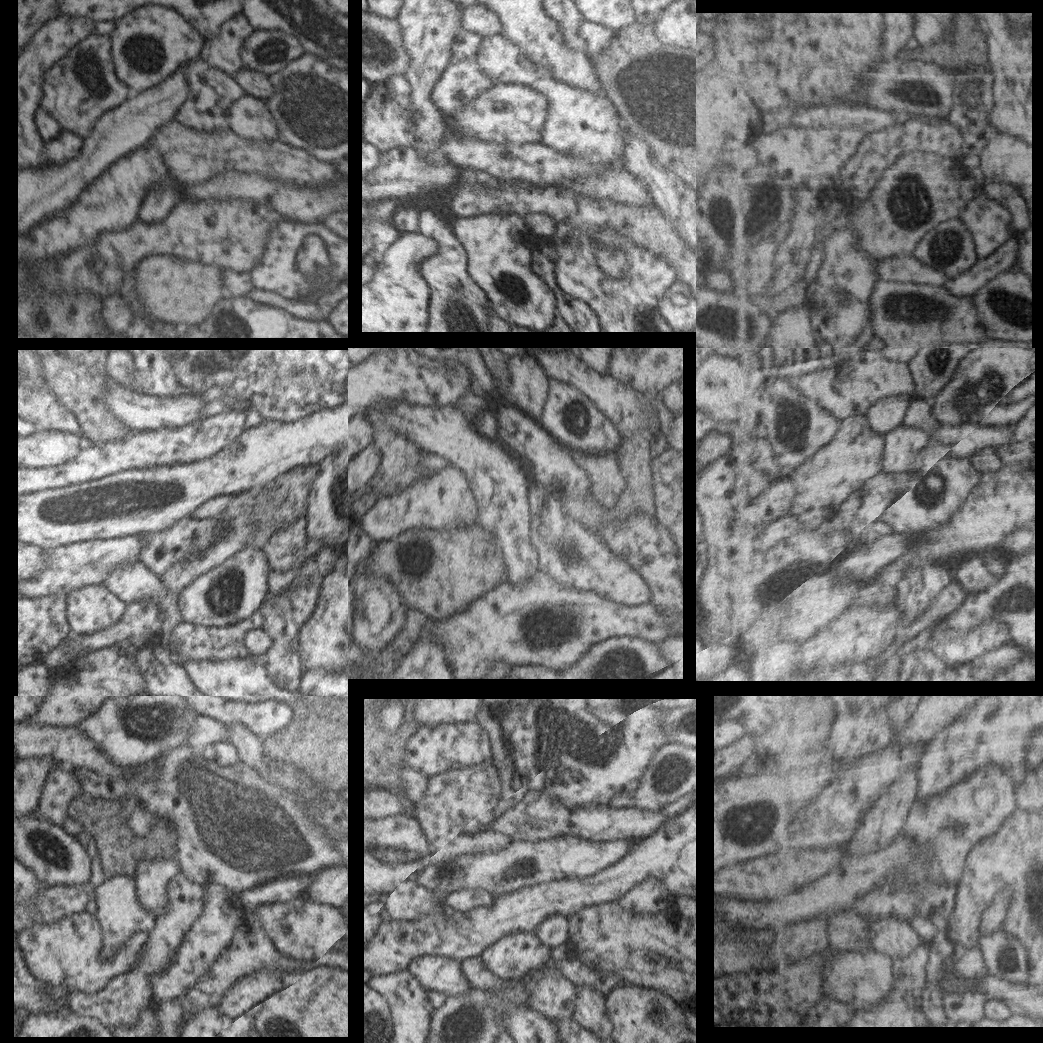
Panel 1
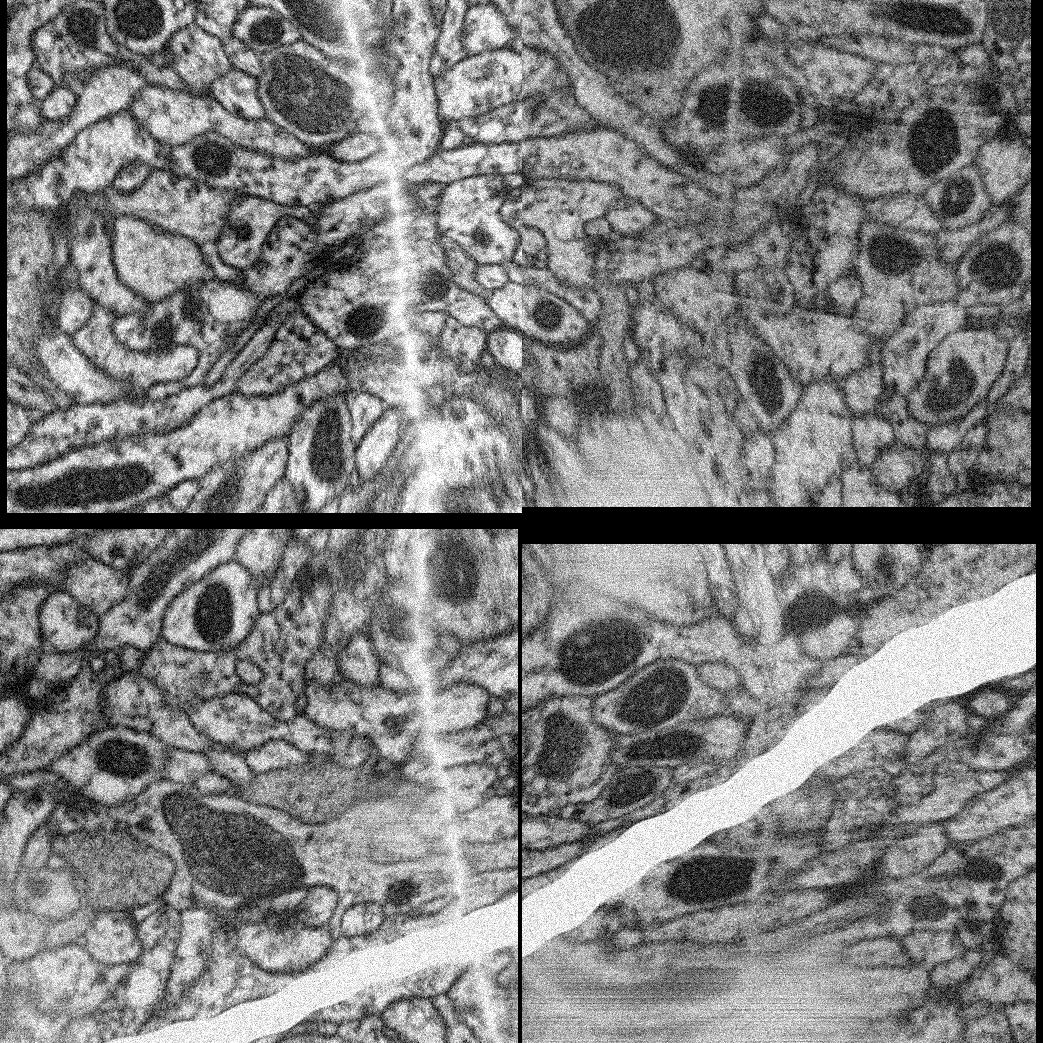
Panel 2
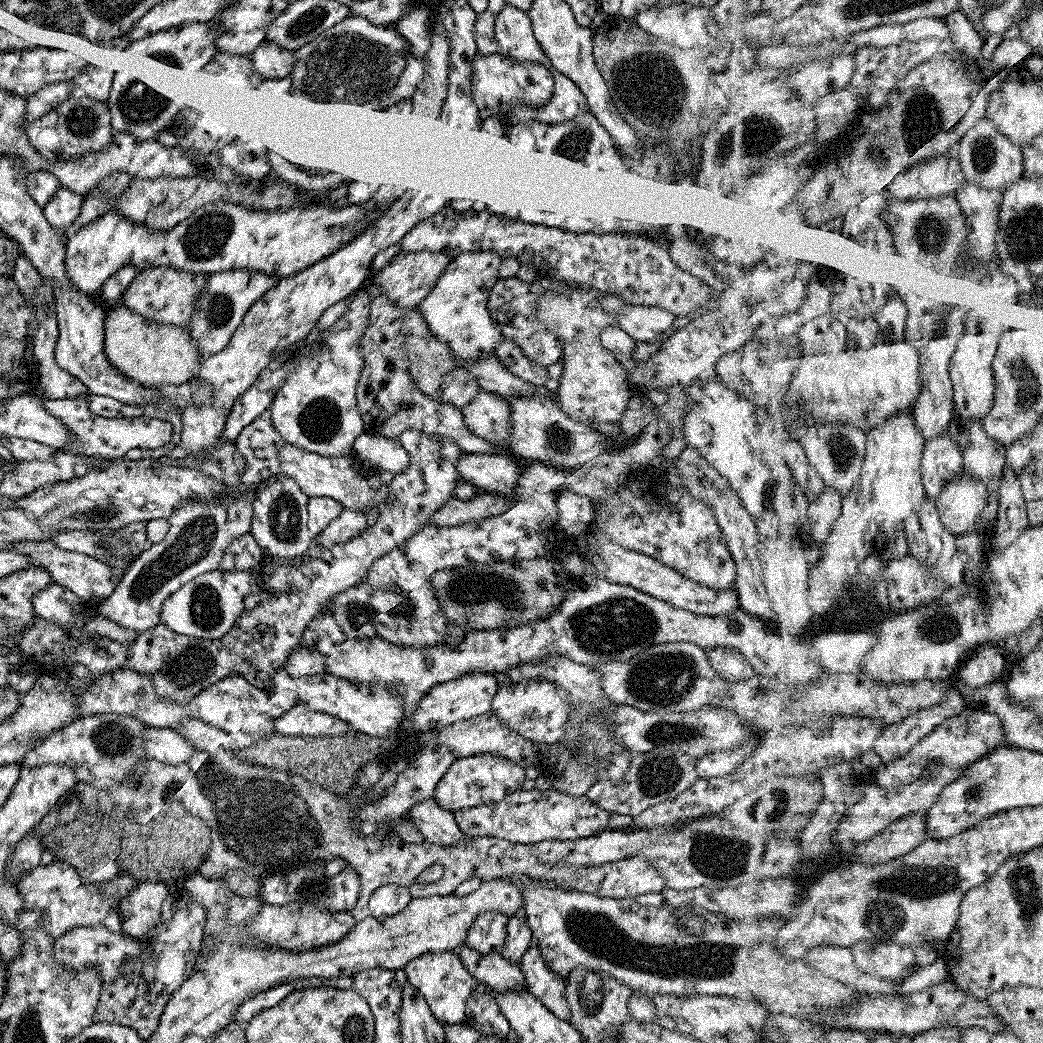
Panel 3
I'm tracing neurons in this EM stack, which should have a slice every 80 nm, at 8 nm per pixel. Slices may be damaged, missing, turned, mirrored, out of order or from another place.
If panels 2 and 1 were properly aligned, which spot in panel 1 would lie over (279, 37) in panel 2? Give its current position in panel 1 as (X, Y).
(285, 54)

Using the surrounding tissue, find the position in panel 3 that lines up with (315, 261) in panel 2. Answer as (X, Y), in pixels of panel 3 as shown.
(280, 348)

